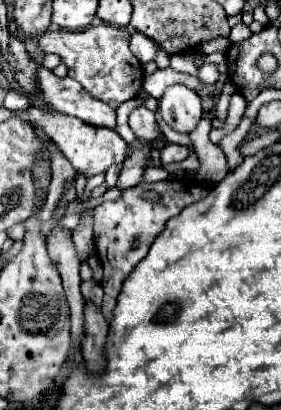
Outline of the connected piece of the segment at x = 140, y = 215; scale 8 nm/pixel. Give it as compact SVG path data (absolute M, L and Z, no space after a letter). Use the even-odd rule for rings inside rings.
M163 180L163 182L141 182L133 188L123 190L121 198L115 202L103 202L95 206L95 246L97 246L97 256L103 266L103 280L101 286L105 290L103 296L103 316L111 320L111 312L117 304L117 296L121 292L123 280L129 276L129 272L147 256L153 240L165 230L165 224L171 216L177 216L183 208L191 206L193 202L199 202L209 194L207 188L203 188L195 180ZM145 190L157 190L163 198L161 202L149 202L143 200L141 194ZM133 240L139 240L139 248L131 248Z

